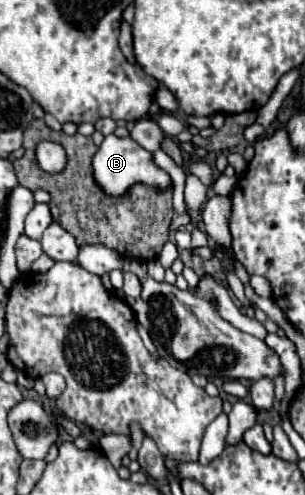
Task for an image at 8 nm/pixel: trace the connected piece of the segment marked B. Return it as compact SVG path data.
M114 134L106 136L102 146L98 148L98 152L92 158L92 170L94 170L94 178L96 184L104 190L104 194L108 196L124 196L126 190L136 184L150 184L150 186L160 186L166 188L170 186L170 176L160 170L154 162L152 162L152 154L148 150L144 150L142 146L138 146L132 138L118 138Z

